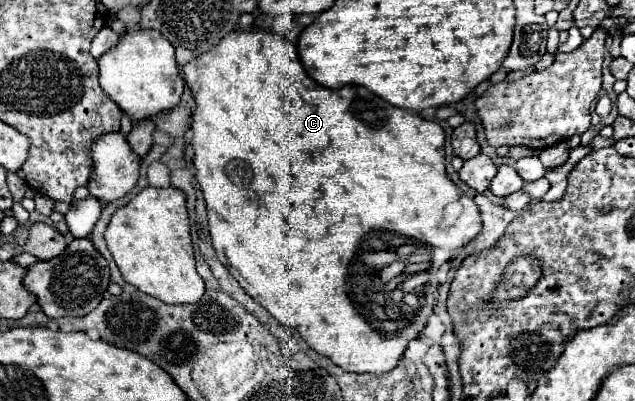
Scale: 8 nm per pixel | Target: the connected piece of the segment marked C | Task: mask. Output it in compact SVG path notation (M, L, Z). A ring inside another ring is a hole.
M292 22L292 24L290 24L290 32L288 32L286 36L278 36L276 32L264 30L264 28L260 28L260 30L248 30L248 32L246 32L246 30L232 30L232 34L226 34L212 50L204 52L200 58L194 58L192 62L188 62L188 64L184 66L184 80L186 80L188 88L192 90L192 94L194 94L194 112L192 112L192 120L190 120L190 132L192 132L192 142L190 142L190 144L192 144L192 148L194 148L192 164L194 164L194 168L196 168L196 180L200 182L200 190L202 190L204 200L206 200L208 228L210 228L210 236L212 236L212 244L214 244L216 256L218 256L218 260L230 270L230 274L238 280L238 284L246 290L246 294L252 296L260 306L264 306L282 326L296 330L296 332L304 338L304 342L306 342L314 352L330 358L330 360L332 360L336 366L340 366L342 370L382 374L382 372L388 372L388 370L392 370L392 368L396 366L398 358L400 358L400 356L404 354L404 350L406 350L408 340L416 338L416 336L420 334L420 330L424 328L426 318L428 318L428 314L432 312L432 308L434 308L434 304L436 304L436 302L434 302L434 290L436 290L438 284L440 284L440 282L438 282L438 268L440 268L444 262L448 262L450 258L454 258L454 254L456 254L458 248L462 248L466 242L470 242L470 240L474 240L474 238L478 236L480 226L482 226L482 220L480 220L478 206L476 206L472 200L460 200L462 192L460 192L458 186L452 184L452 180L446 176L446 166L444 166L444 130L442 130L442 126L436 124L436 122L424 120L424 118L420 118L420 116L414 114L414 112L400 110L400 108L388 104L386 100L382 100L380 96L368 92L368 90L362 88L362 86L346 84L346 86L342 86L342 88L338 88L338 90L332 90L332 88L320 86L316 80L308 78L308 74L306 74L306 70L304 70L304 66L302 66L302 62L300 62L300 58L298 58L298 50L296 50L296 40L298 40L302 28L304 28L304 26L302 26L300 22ZM380 252L396 252L396 254L398 254L398 260L404 262L404 264L430 262L430 268L428 268L428 270L404 270L404 272L400 272L398 278L392 280L392 282L398 282L398 280L402 278L402 284L386 284L384 278L382 278L382 270L378 270L378 264L382 262L382 260L380 260Z

